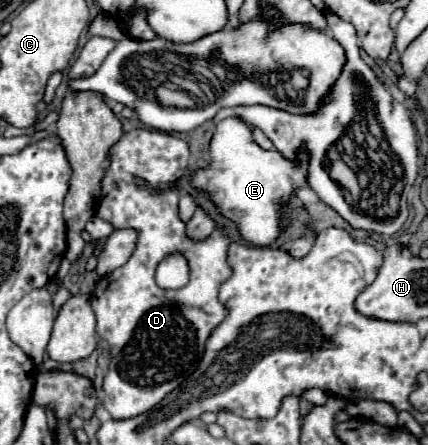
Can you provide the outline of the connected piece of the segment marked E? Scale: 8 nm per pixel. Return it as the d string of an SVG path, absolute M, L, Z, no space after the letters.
M227 117L215 125L215 133L209 141L209 165L197 169L189 177L189 183L207 195L223 217L233 221L241 233L241 239L255 247L269 247L281 235L281 219L285 215L283 205L291 195L307 185L309 153L299 151L297 161L285 159L277 149L263 149L253 139L251 125L245 121Z

